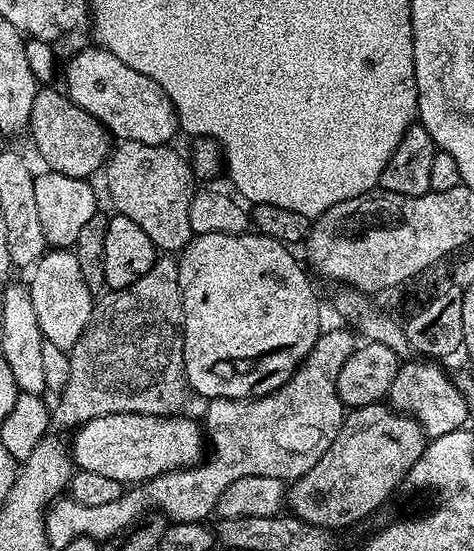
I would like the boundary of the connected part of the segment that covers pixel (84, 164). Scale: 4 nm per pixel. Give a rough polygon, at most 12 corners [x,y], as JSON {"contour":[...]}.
{"contour":[[37,91],[28,119],[47,171],[89,179],[111,135],[63,93]]}

